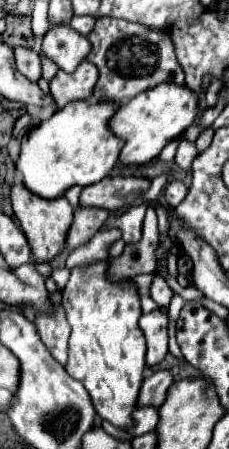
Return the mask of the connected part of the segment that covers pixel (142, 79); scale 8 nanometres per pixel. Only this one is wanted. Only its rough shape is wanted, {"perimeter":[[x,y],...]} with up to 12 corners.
{"perimeter":[[103,16],[87,34],[95,100],[185,84],[171,36]]}

